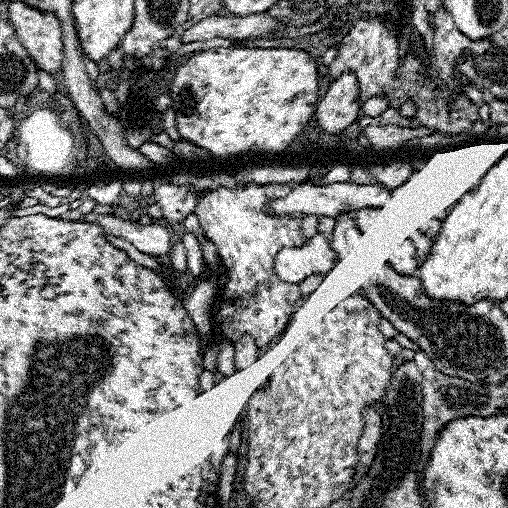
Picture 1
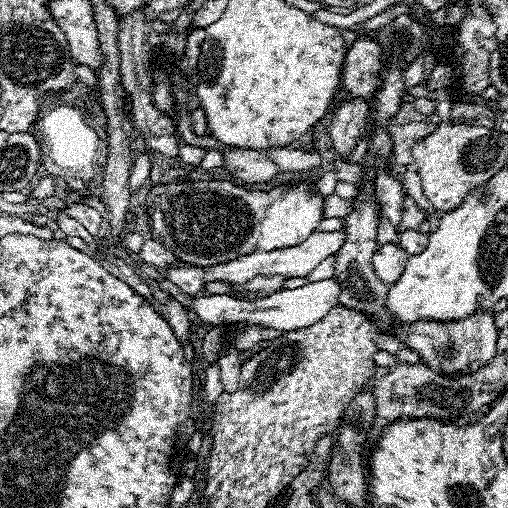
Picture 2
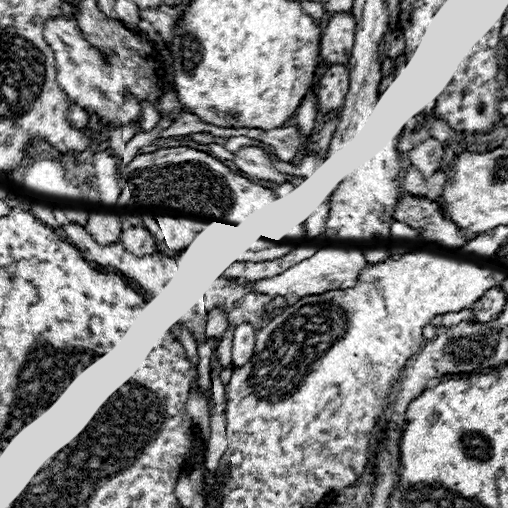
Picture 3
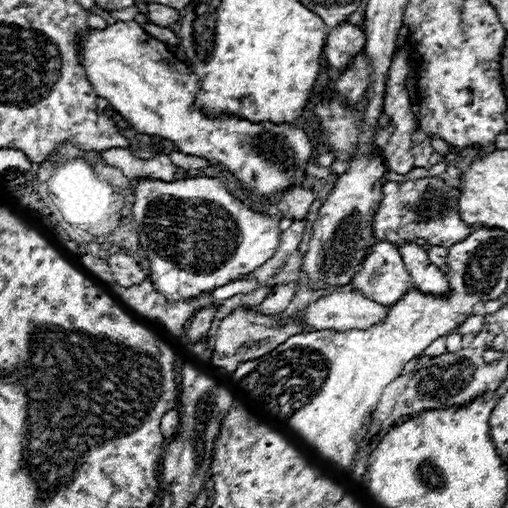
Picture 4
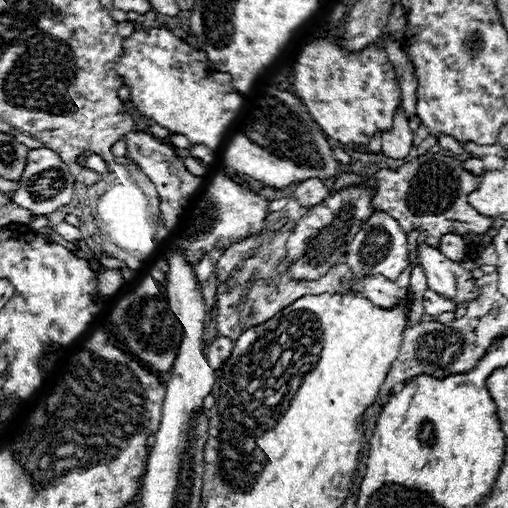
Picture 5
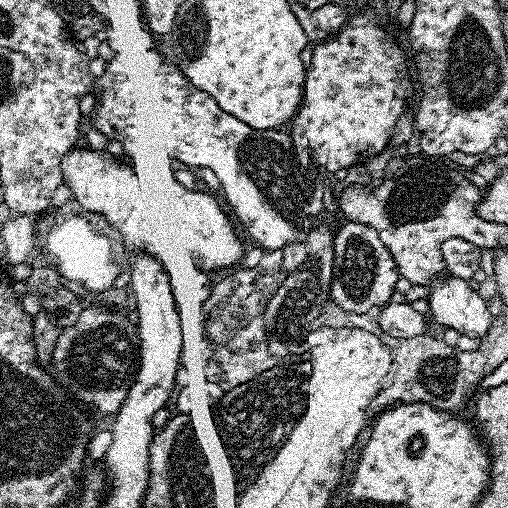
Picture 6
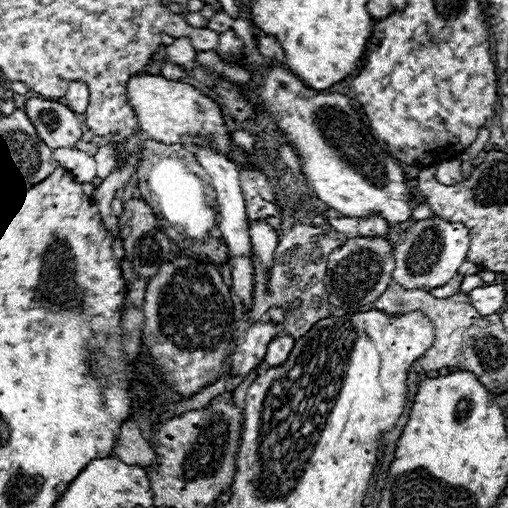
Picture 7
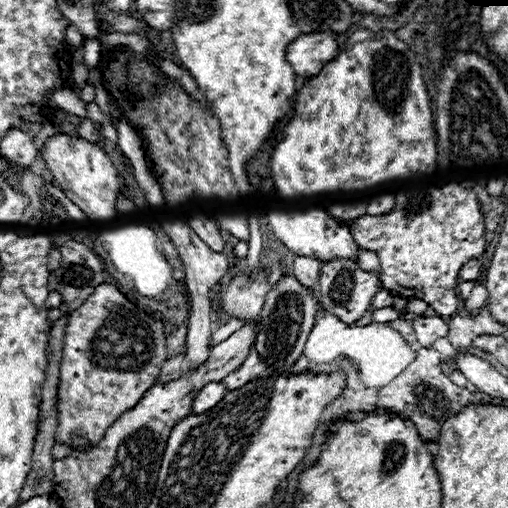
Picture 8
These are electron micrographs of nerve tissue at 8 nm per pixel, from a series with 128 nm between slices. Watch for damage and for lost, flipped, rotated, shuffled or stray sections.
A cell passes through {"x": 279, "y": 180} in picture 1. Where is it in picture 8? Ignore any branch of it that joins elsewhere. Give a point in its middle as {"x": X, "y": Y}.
{"x": 86, "y": 176}

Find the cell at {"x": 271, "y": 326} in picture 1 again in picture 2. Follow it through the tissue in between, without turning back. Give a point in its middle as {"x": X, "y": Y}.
{"x": 265, "y": 286}

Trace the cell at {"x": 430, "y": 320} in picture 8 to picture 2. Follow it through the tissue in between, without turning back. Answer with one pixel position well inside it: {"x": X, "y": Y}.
{"x": 289, "y": 311}

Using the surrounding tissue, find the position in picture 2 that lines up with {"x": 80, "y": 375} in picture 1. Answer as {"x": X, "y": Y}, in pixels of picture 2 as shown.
{"x": 77, "y": 410}

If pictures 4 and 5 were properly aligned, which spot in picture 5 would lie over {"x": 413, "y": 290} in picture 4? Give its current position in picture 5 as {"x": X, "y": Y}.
{"x": 407, "y": 265}

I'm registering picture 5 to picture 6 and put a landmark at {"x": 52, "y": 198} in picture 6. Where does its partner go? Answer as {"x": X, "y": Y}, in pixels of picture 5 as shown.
{"x": 111, "y": 182}

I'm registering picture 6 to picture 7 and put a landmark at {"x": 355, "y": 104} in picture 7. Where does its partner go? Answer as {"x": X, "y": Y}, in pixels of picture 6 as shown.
{"x": 285, "y": 147}

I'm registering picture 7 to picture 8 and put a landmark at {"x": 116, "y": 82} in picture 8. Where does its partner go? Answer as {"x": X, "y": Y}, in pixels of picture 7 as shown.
{"x": 195, "y": 19}

